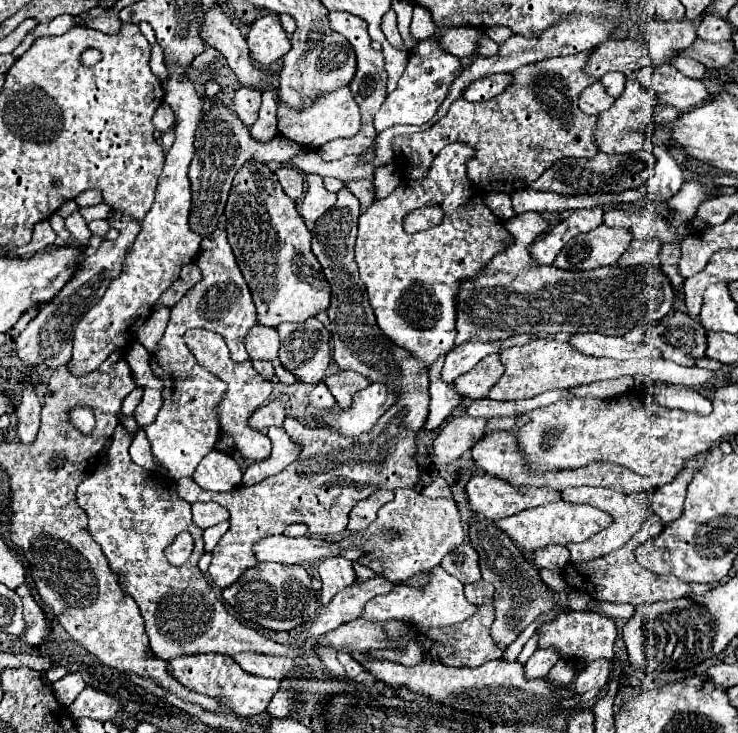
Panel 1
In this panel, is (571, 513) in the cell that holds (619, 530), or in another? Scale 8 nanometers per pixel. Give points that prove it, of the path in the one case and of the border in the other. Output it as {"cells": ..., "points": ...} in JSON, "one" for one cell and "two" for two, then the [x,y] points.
{"cells":"two","points":[[575,504],[591,505],[599,508],[599,510],[605,511],[607,514],[610,514],[613,517],[613,523],[607,529],[603,530]]}

